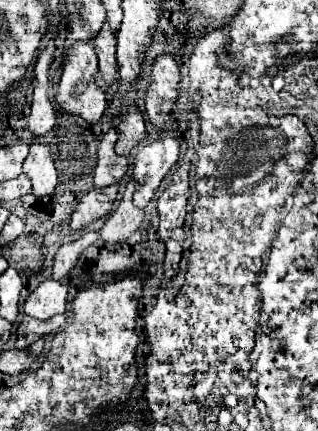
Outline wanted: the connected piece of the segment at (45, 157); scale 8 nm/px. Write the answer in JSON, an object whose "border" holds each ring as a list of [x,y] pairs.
{"border":[[[32,143],[30,145],[30,153],[24,161],[24,173],[30,177],[32,193],[36,197],[50,195],[54,191],[58,173],[54,167],[50,145],[46,145],[46,143]]]}

